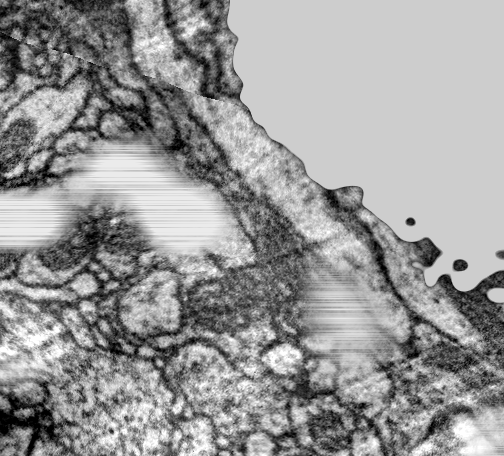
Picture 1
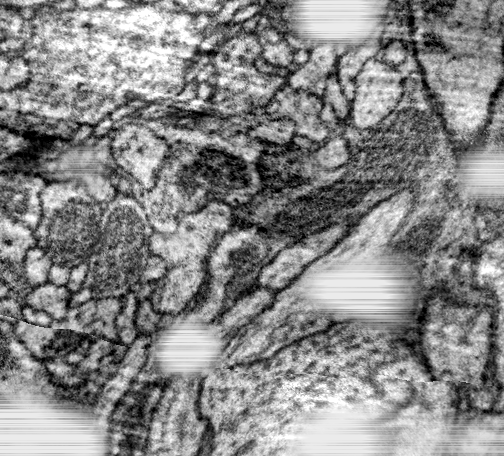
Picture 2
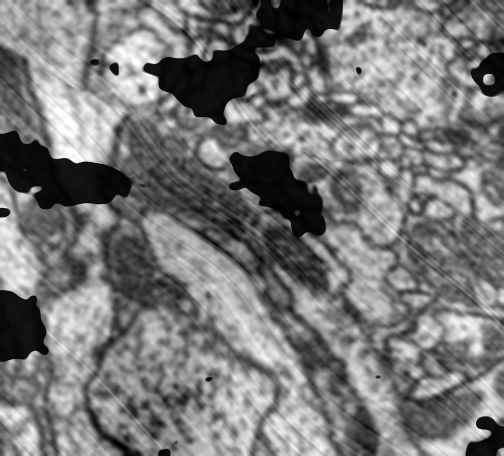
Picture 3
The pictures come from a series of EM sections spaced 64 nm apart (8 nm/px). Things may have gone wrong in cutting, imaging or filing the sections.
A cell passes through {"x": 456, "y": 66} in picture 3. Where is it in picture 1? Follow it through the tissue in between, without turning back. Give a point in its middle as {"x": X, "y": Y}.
{"x": 26, "y": 393}

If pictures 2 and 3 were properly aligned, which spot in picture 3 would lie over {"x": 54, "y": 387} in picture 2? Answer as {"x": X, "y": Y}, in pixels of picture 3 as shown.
{"x": 457, "y": 399}

